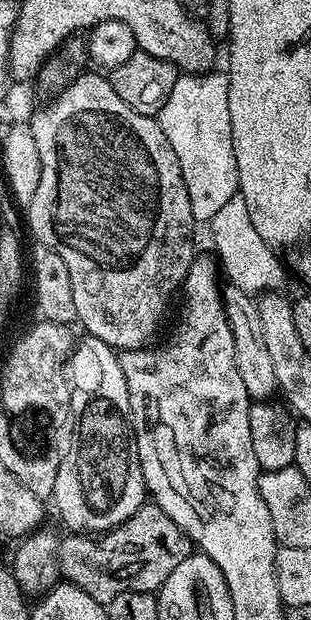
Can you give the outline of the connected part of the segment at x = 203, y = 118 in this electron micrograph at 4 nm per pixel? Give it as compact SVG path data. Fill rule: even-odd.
M222 72L179 75L158 119L178 157L194 218L200 224L210 222L223 203L239 191L227 75Z

